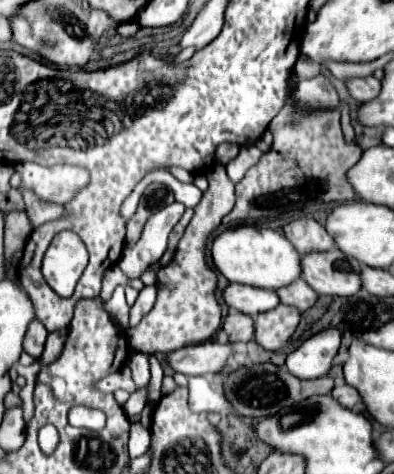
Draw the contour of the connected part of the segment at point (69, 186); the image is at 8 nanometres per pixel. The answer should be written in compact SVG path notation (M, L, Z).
M18 163L16 171L22 175L22 183L36 193L38 199L66 205L74 195L90 183L90 173L78 165L54 165L42 167L38 163Z

